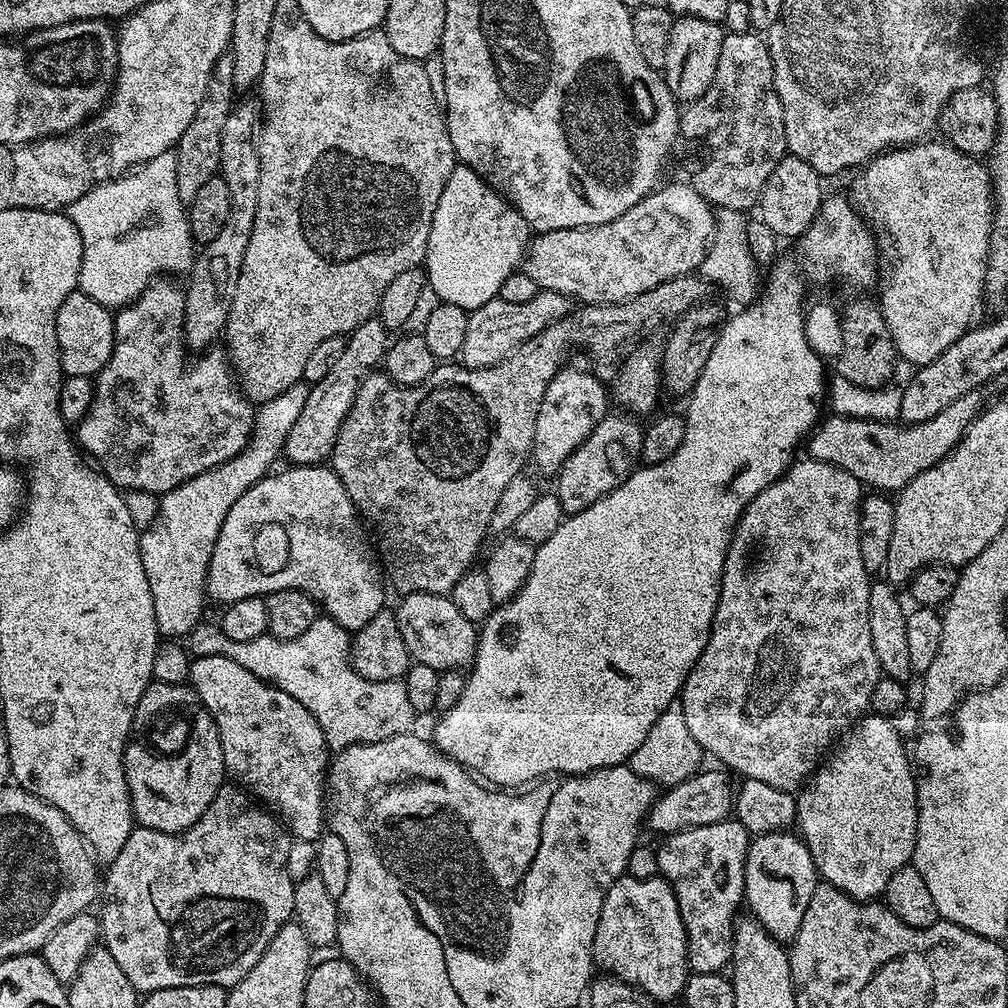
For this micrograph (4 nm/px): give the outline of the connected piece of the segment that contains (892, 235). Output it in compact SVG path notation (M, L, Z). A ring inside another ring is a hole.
M925 139L923 142L893 148L863 165L855 173L856 177L852 180L851 199L854 201L855 207L861 216L865 217L870 225L870 231L876 243L878 253L878 276L880 288L880 300L878 299L878 307L886 326L892 335L892 341L896 347L899 359L901 361L909 360L912 366L921 364L929 364L934 362L934 358L938 358L938 354L942 354L951 344L958 342L958 338L969 328L973 327L974 320L972 315L976 312L980 300L984 296L984 275L988 269L988 247L990 246L990 234L992 233L992 210L994 201L992 199L992 173L987 167L984 168L979 164L981 162L975 155L968 155L953 148L948 142Z

